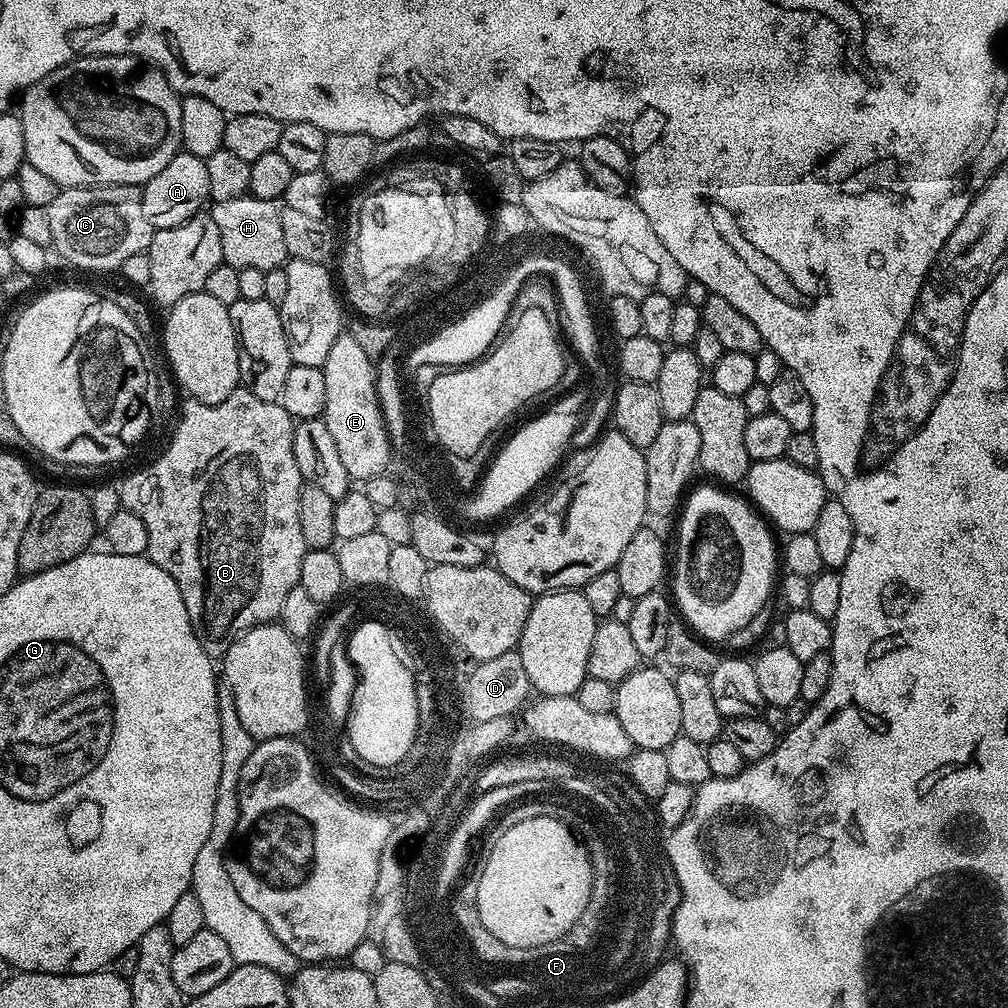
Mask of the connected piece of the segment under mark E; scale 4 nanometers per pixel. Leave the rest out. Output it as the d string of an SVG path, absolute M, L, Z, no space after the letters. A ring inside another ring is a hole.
M342 334L334 342L324 363L326 378L326 406L323 420L330 429L342 466L346 466L353 481L363 482L385 475L388 462L393 459L393 449L388 437L387 422L377 392L377 365L373 357L359 345L352 334Z

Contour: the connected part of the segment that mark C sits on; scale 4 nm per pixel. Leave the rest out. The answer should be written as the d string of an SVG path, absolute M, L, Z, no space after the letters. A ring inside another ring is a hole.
M101 184L83 188L64 188L57 191L54 202L48 207L52 248L60 251L64 260L69 260L76 268L89 268L92 272L108 272L119 269L130 254L147 252L152 241L153 227L150 218L142 211L141 189L131 184Z

